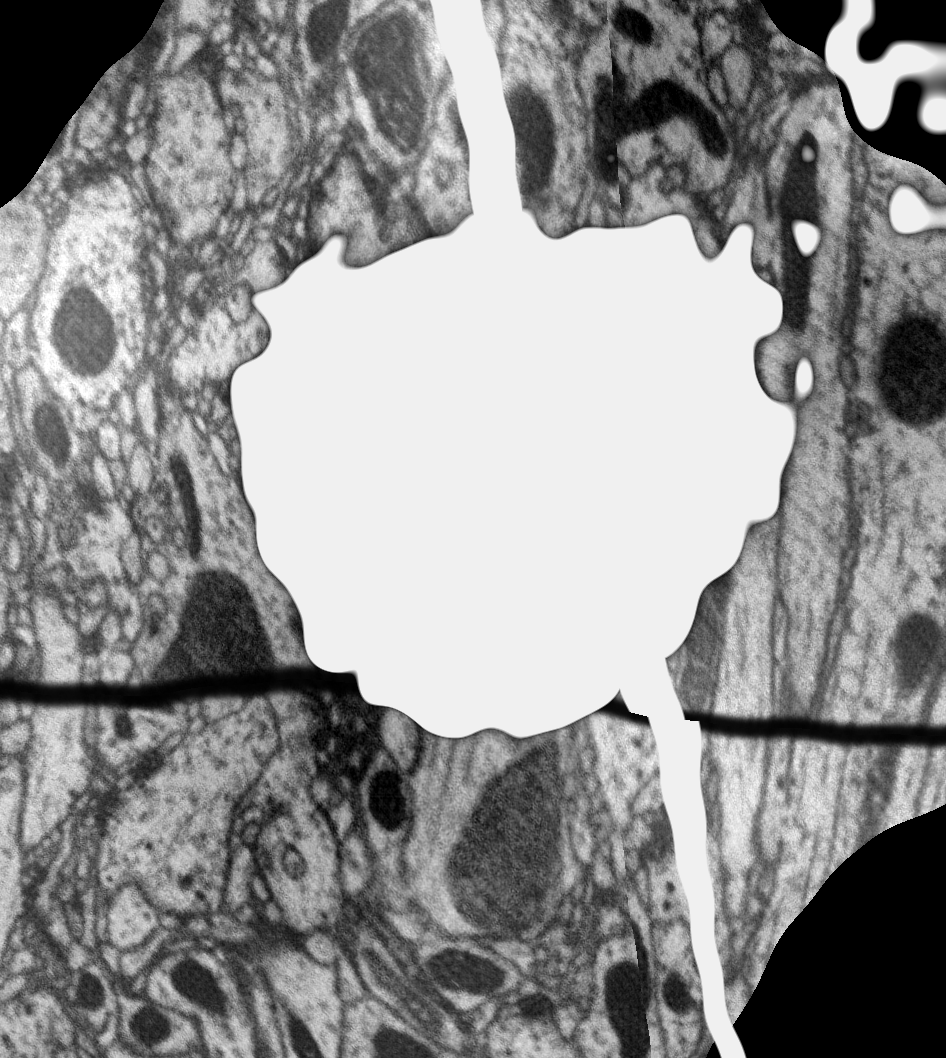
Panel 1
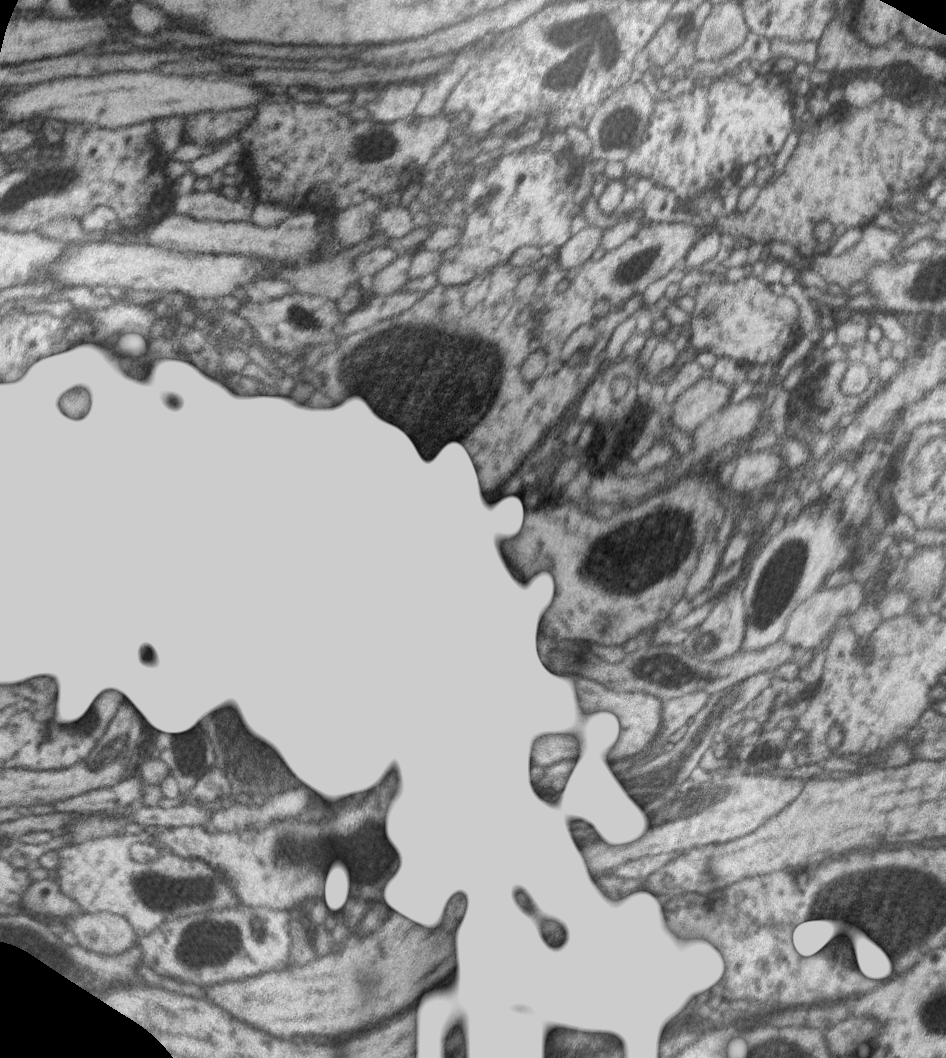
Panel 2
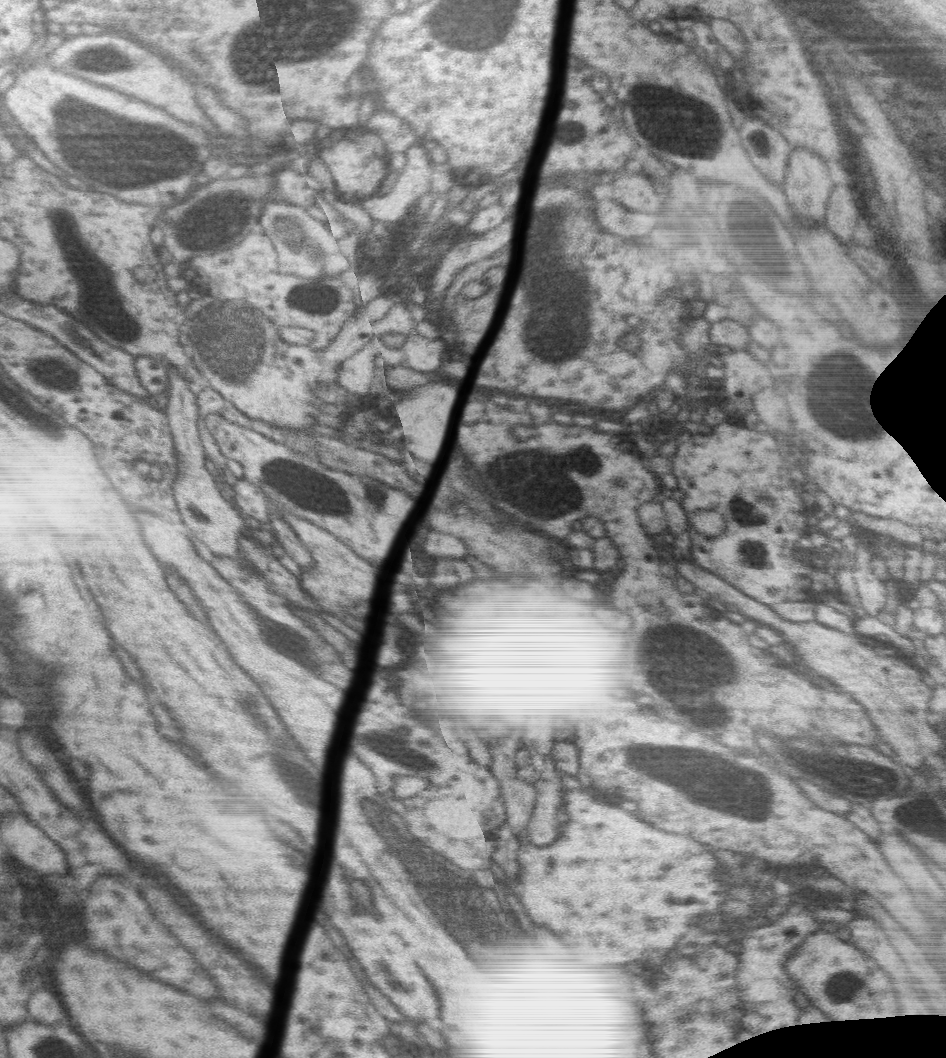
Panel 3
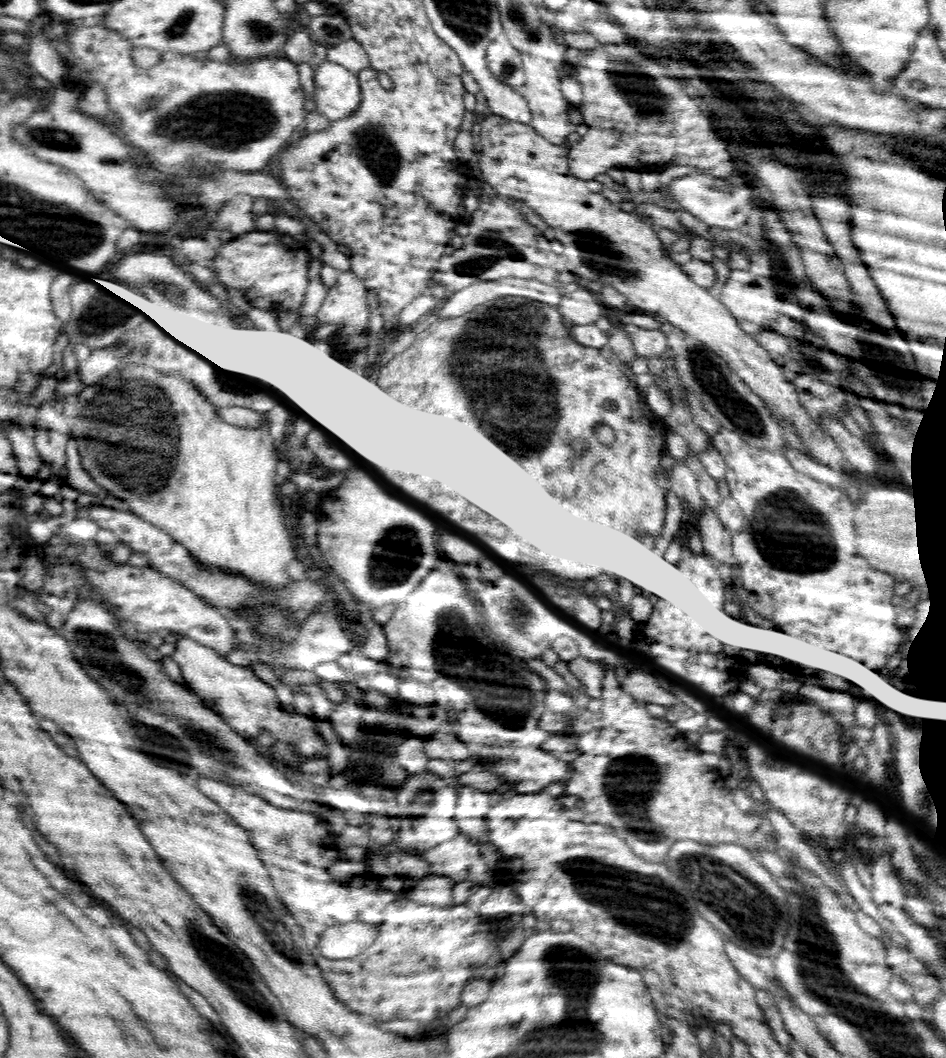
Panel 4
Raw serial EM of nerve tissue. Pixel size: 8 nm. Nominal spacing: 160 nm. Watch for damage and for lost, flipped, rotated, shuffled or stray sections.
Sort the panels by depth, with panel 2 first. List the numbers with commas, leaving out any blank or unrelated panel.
2, 1, 4, 3

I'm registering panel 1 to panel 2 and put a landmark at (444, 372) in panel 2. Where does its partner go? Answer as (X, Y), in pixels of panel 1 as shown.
(205, 640)

